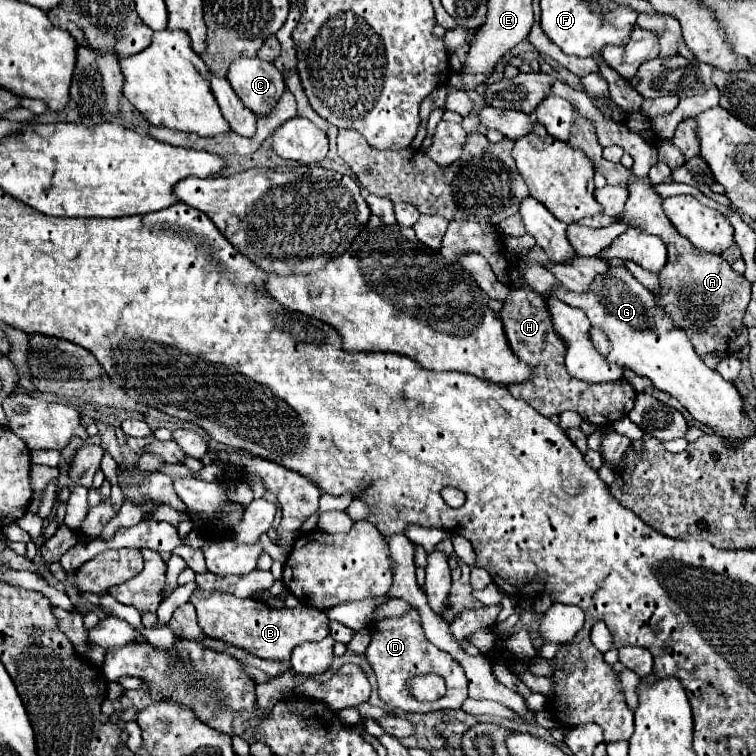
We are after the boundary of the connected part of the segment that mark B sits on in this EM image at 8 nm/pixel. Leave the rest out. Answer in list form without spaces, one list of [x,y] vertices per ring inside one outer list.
[[[196,589],[190,595],[190,603],[198,613],[198,625],[208,637],[240,647],[246,653],[262,659],[290,659],[290,653],[296,645],[304,641],[322,641],[328,635],[330,621],[326,613],[308,605],[298,605],[294,609],[270,609],[258,599],[240,599],[228,593],[206,595],[202,589]]]

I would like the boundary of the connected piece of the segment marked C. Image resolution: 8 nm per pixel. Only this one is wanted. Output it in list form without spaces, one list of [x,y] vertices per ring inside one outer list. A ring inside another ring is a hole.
[[[260,57],[236,59],[236,63],[228,69],[226,79],[240,101],[256,115],[268,115],[284,93],[284,79],[280,71]]]

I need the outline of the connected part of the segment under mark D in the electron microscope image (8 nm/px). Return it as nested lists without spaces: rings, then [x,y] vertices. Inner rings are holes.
[[[416,609],[402,617],[394,619],[384,619],[378,623],[369,625],[372,629],[372,641],[368,645],[365,656],[378,679],[378,689],[380,689],[380,699],[392,707],[392,709],[402,709],[406,713],[428,713],[428,711],[442,711],[442,709],[460,709],[464,699],[468,697],[468,681],[464,677],[462,667],[444,651],[440,651],[436,645],[428,643],[422,627],[420,627],[420,617]],[[422,673],[436,673],[444,677],[446,681],[446,695],[438,701],[432,703],[418,703],[406,689],[406,681],[412,675],[422,675]]]

